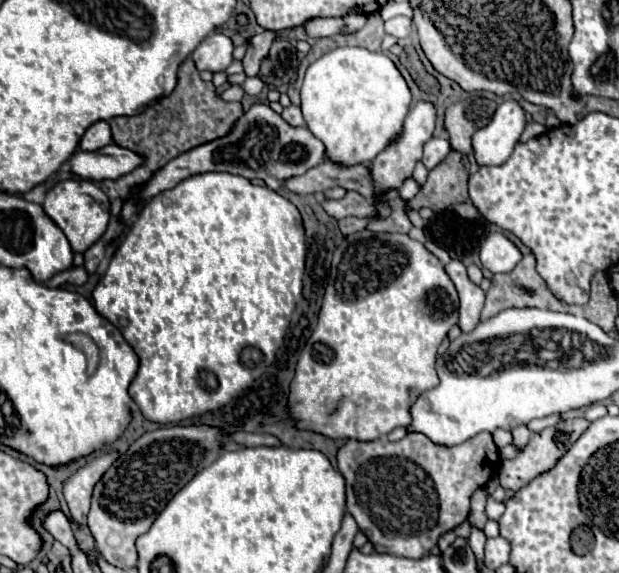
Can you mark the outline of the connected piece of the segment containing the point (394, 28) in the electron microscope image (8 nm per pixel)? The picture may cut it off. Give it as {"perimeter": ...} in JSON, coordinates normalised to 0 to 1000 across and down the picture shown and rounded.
{"perimeter":[[[637,30],[630,37],[624,37],[624,58],[637,61],[643,68],[656,65],[666,51],[666,33],[662,30]]]}

